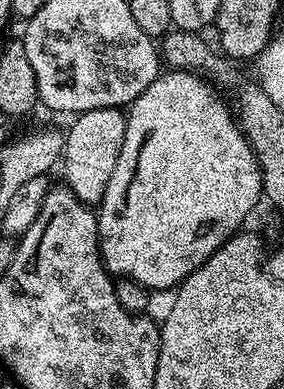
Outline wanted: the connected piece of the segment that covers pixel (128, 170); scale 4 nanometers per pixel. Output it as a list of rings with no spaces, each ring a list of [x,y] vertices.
[[[169,69],[153,80],[144,92],[127,107],[126,136],[122,140],[122,152],[118,152],[118,164],[114,164],[114,176],[106,184],[104,198],[98,204],[98,221],[100,224],[100,259],[104,262],[104,269],[117,279],[129,278],[149,292],[155,290],[168,290],[180,285],[190,272],[198,269],[212,253],[220,247],[227,238],[241,229],[240,226],[248,218],[248,213],[256,206],[256,201],[261,201],[264,185],[260,175],[260,165],[244,139],[244,133],[230,109],[229,103],[224,102],[216,94],[211,82],[201,75],[192,73],[191,70]]]

